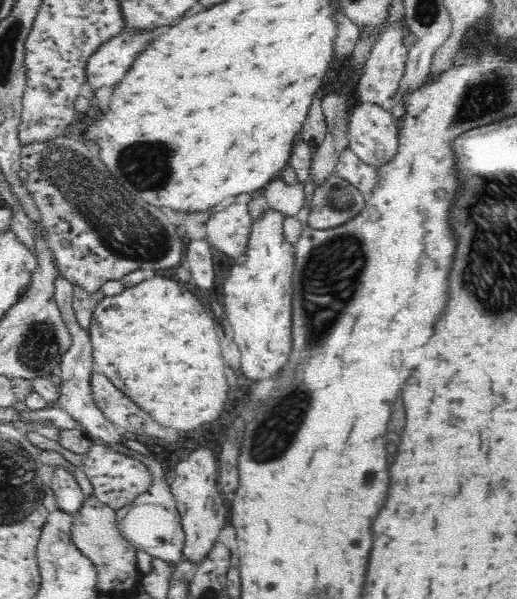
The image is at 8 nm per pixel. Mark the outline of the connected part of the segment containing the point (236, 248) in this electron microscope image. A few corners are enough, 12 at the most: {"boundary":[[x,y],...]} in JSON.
{"boundary":[[246,199],[211,212],[204,224],[216,253],[238,261],[252,224]]}

